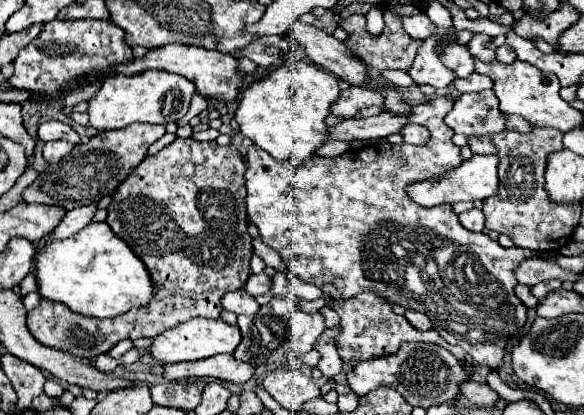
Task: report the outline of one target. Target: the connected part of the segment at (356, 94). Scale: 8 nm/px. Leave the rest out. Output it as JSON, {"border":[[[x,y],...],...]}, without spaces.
{"border":[[[342,85],[342,93],[338,101],[332,105],[332,113],[344,119],[350,119],[364,107],[370,107],[370,105],[384,107],[384,101],[386,99],[378,91],[354,87],[354,85]]]}

